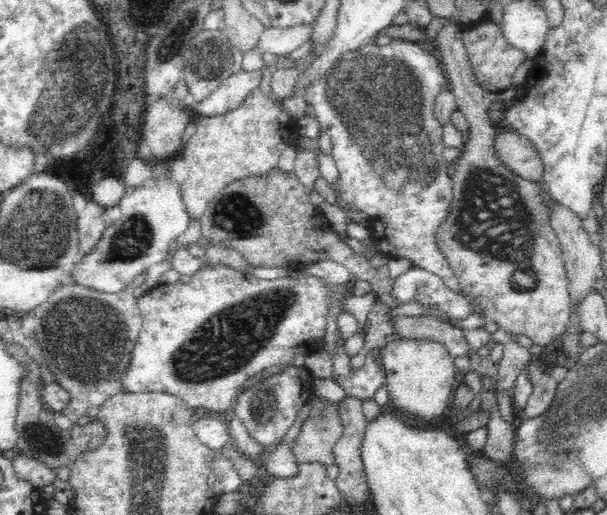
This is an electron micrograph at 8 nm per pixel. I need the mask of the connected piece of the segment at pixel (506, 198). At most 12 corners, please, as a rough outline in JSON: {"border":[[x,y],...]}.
{"border":[[436,36],[470,131],[435,229],[462,292],[556,350],[571,300],[541,181],[494,156],[494,101]]}

